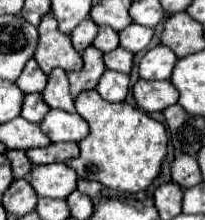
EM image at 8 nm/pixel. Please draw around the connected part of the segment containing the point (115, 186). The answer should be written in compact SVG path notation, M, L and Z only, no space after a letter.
M95 90L81 92L75 100L75 108L77 114L87 120L89 136L79 142L79 158L71 158L65 164L73 168L77 176L97 180L103 186L123 194L145 190L159 174L161 160L167 154L165 126L127 102L113 104L103 100Z

